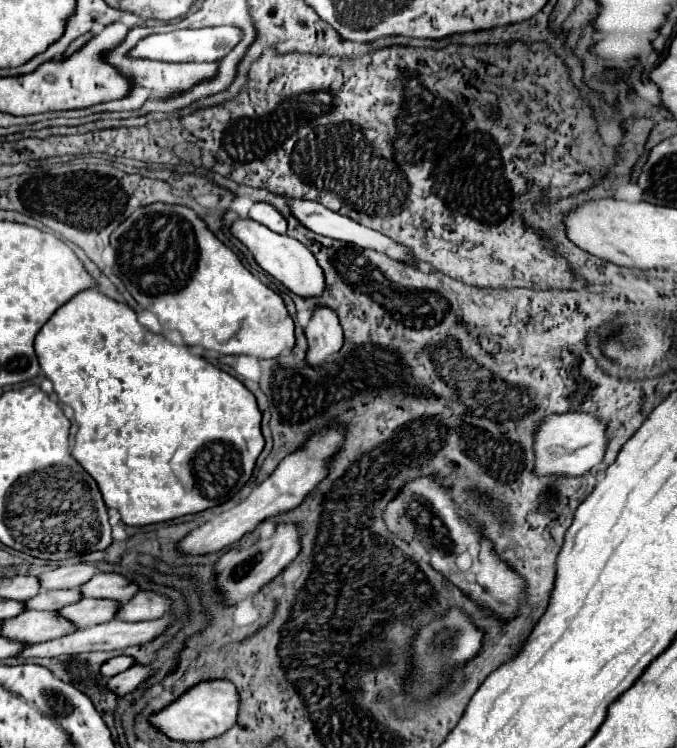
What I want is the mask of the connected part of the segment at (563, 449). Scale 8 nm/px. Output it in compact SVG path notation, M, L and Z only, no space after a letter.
M568 412L558 416L548 416L536 432L536 468L534 472L544 474L572 474L582 476L590 468L602 462L606 450L606 426L586 412Z

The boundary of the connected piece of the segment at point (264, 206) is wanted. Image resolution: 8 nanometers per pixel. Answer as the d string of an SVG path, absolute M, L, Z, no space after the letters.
M256 202L252 208L250 208L250 218L268 226L270 230L278 232L278 234L286 234L286 220L284 216L268 202Z

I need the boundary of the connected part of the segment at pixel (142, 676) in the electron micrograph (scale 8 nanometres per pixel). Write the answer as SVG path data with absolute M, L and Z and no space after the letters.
M136 664L136 666L128 668L126 672L120 672L118 676L114 676L114 678L110 680L110 688L116 690L116 694L124 696L124 694L128 694L128 692L138 690L138 688L140 688L146 680L150 680L154 674L156 674L154 668Z

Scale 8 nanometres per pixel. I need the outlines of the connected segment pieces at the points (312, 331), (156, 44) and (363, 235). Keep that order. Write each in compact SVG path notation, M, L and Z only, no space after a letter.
M318 308L310 318L306 338L308 338L306 362L312 368L320 368L330 354L336 354L342 348L344 336L338 316L330 308Z
M234 26L174 30L168 34L152 34L152 36L140 40L138 46L130 52L130 56L164 60L164 62L214 62L214 60L224 58L240 40L242 40L242 30L234 28Z
M288 200L290 204L290 210L292 214L312 232L316 234L322 234L322 236L330 236L334 240L344 240L344 242L352 242L352 244L358 244L362 248L374 248L376 252L382 252L386 256L392 256L392 260L398 260L402 264L414 264L418 266L418 260L414 260L414 256L410 256L410 250L408 248L402 248L402 244L394 244L394 240L390 240L388 236L382 236L380 232L374 232L354 220L350 220L348 216L340 216L328 208L324 208L322 204L318 202L308 202L308 200Z

